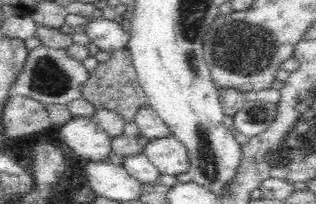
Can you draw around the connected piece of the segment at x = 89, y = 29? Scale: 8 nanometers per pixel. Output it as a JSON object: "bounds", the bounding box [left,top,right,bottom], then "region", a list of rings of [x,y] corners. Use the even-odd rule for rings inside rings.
{"bounds":[84,17,129,53],"region":[[[105,17],[87,22],[84,30],[89,42],[94,42],[99,50],[109,53],[127,48],[129,31],[123,30],[120,19],[108,20]]]}

